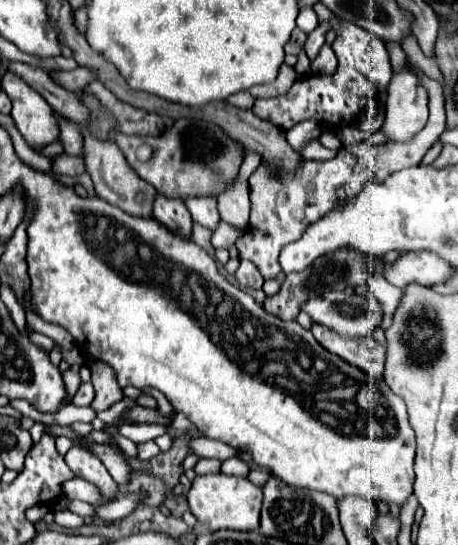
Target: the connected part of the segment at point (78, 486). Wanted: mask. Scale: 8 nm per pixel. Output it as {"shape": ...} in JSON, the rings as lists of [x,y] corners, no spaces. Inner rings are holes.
{"shape":[[[73,477],[73,479],[65,481],[65,483],[61,483],[61,493],[63,493],[65,497],[69,497],[69,499],[87,501],[87,503],[91,503],[91,505],[95,505],[95,507],[103,503],[99,491],[97,491],[93,485],[89,485],[85,479],[79,479],[79,477]]]}

